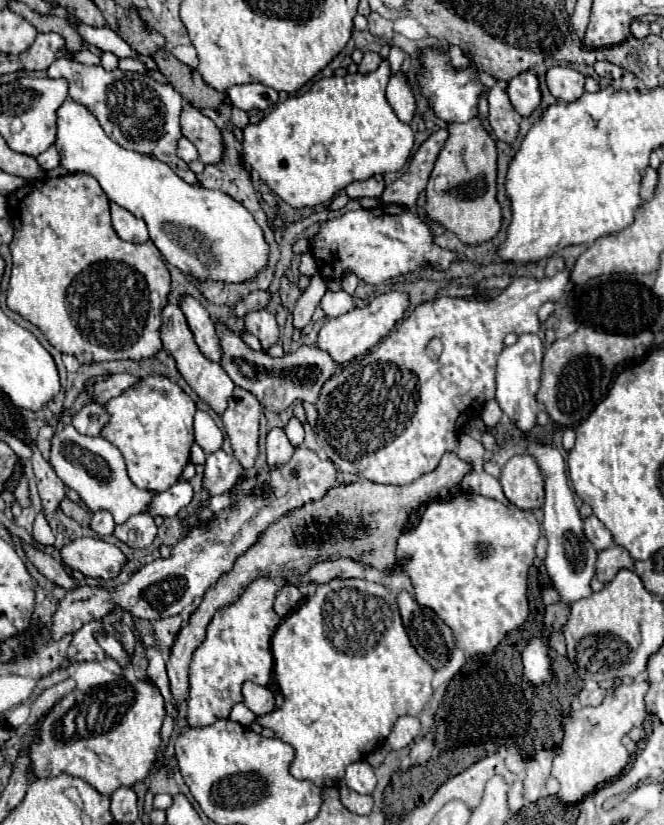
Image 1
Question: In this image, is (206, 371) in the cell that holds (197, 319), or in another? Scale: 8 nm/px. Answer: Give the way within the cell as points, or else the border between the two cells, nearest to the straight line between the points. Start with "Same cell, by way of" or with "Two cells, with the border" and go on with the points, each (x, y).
Two cells, with the border (177, 302), (183, 314), (185, 314), (187, 324), (189, 324), (189, 328), (202, 355), (205, 355), (205, 358), (211, 362), (220, 364)

